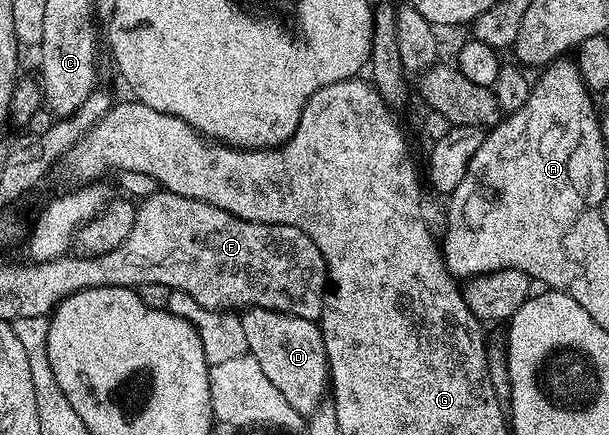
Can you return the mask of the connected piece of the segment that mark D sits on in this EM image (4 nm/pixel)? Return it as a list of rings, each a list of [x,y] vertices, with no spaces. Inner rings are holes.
[[[248,307],[241,315],[241,329],[245,329],[247,354],[254,357],[257,365],[261,365],[265,377],[273,381],[273,386],[280,391],[281,397],[285,397],[285,401],[289,401],[289,405],[293,405],[293,409],[299,415],[304,417],[312,415],[319,408],[319,404],[324,402],[326,395],[323,394],[328,394],[329,391],[327,354],[320,324],[314,319],[270,311],[264,307]]]

